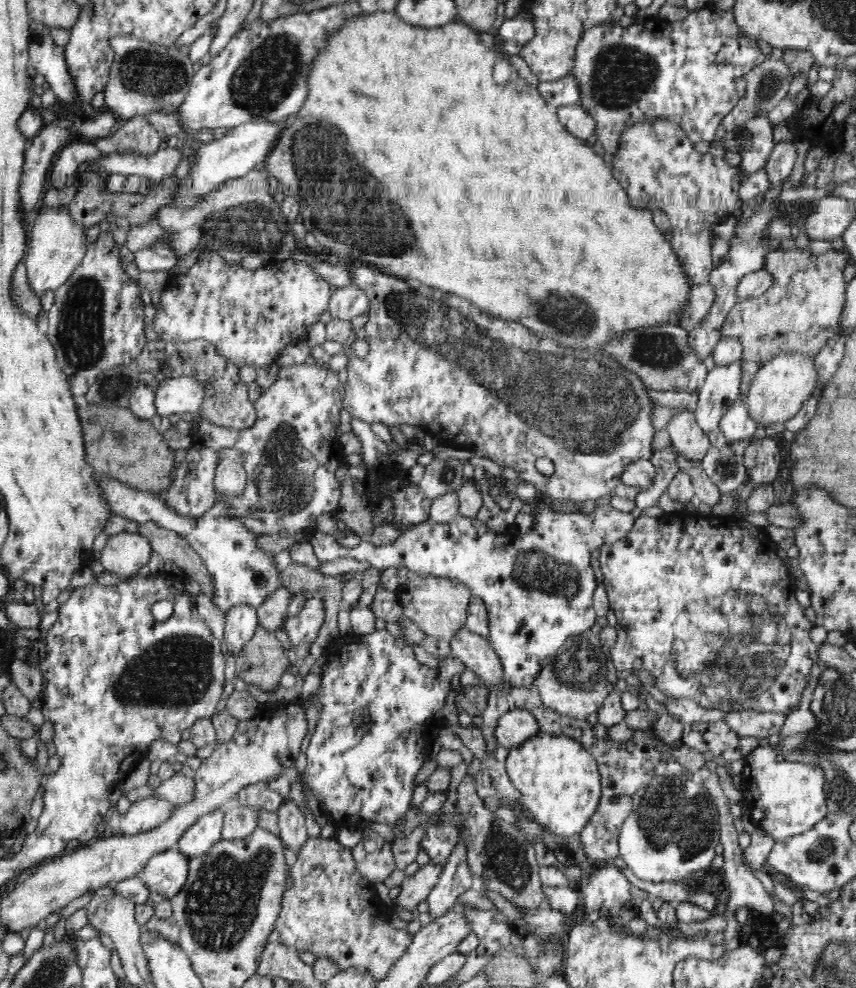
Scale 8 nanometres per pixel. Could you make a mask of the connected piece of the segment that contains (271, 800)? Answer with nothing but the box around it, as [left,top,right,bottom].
[236,780,290,812]

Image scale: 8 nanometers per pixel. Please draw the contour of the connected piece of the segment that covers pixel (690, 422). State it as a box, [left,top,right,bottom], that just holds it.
[667,408,711,465]

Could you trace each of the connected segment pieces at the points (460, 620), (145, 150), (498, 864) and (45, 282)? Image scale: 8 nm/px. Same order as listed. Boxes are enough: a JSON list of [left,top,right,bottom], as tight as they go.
[[397,572,473,640],[80,115,161,155],[458,772,568,934],[23,206,86,296]]

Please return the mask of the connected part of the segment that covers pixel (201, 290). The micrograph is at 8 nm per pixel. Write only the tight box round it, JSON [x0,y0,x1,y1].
[154,253,336,368]

